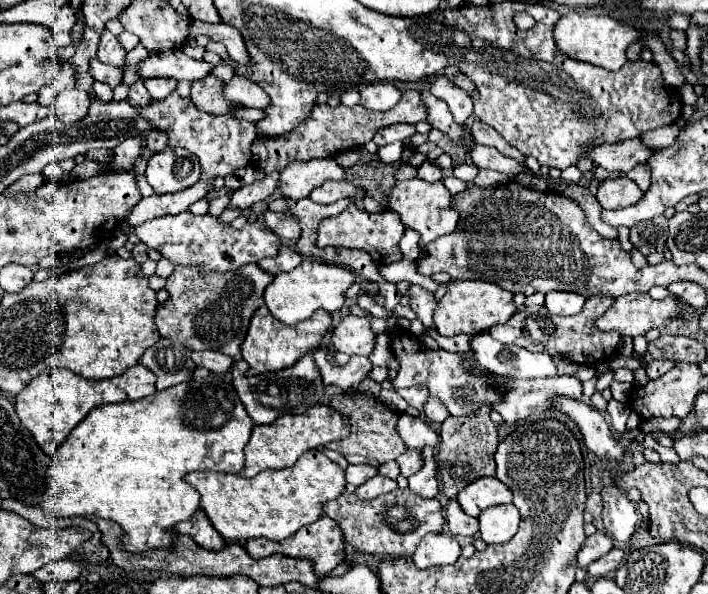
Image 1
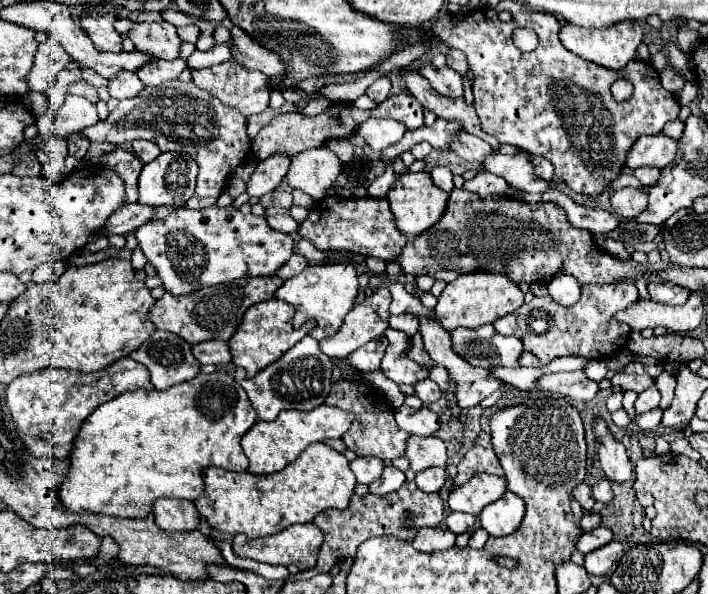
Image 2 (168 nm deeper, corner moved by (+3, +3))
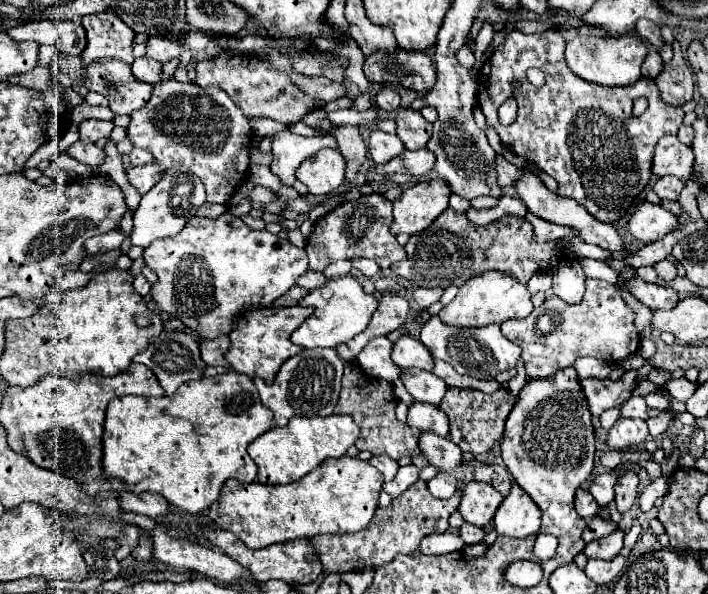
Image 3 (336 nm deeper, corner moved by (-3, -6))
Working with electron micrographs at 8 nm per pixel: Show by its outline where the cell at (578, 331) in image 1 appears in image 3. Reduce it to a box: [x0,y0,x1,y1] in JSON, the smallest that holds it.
[502,280,640,378]

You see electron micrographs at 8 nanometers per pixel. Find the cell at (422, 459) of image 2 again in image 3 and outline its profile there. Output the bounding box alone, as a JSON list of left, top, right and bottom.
[420,432,462,472]

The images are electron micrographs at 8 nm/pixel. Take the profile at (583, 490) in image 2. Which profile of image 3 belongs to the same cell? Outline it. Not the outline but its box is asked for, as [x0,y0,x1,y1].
[574,488,598,520]

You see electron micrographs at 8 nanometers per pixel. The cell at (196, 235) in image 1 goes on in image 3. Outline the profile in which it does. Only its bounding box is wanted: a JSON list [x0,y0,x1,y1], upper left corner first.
[144,210,308,340]

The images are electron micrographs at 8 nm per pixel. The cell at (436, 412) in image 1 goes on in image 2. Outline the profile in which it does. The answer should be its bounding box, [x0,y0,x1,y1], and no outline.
[414,379,440,403]

